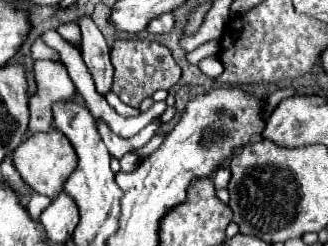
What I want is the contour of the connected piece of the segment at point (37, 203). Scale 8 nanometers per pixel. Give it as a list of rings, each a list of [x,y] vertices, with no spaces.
[[[33,192],[31,200],[29,200],[29,204],[27,204],[27,212],[29,212],[29,216],[31,216],[33,220],[39,220],[41,212],[43,212],[49,204],[51,204],[51,198],[49,198],[49,196],[41,196],[41,194]]]

